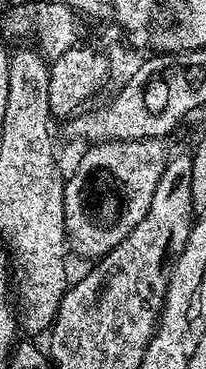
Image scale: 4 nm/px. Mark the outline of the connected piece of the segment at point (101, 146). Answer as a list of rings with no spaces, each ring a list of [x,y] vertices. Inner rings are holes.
[[[160,138],[153,140],[101,140],[93,143],[84,152],[84,157],[76,164],[76,169],[70,172],[64,186],[64,234],[66,244],[84,260],[99,261],[150,210],[150,198],[154,198],[154,186],[158,186],[158,178],[162,178],[162,170],[168,165],[169,149],[164,149],[165,141]],[[108,200],[108,216],[100,212],[100,204]]]

